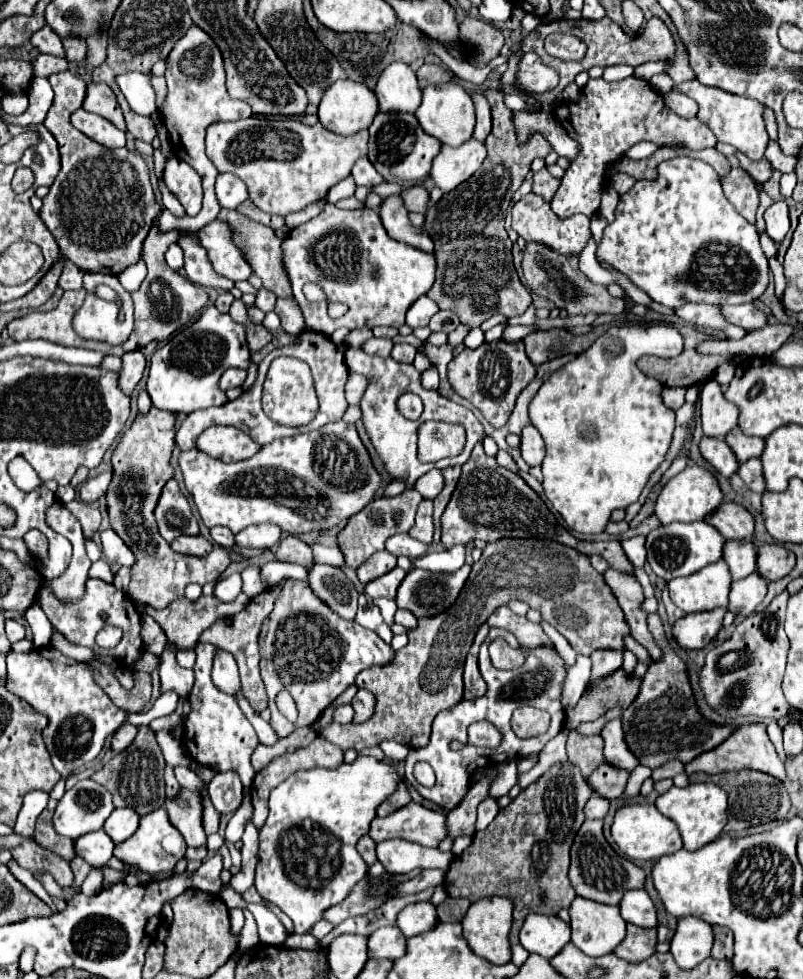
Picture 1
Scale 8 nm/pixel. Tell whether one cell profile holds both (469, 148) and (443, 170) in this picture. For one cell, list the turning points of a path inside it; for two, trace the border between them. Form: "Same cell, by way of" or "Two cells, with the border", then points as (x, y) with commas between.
Same cell, by way of (445, 168)

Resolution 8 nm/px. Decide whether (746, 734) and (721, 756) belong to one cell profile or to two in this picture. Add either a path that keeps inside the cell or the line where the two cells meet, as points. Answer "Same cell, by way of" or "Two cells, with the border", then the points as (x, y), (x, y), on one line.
Same cell, by way of (733, 745)

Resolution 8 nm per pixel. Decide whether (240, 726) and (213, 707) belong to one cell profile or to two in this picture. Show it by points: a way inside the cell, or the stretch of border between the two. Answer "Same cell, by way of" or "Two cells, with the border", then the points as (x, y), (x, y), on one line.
Same cell, by way of (226, 719)

